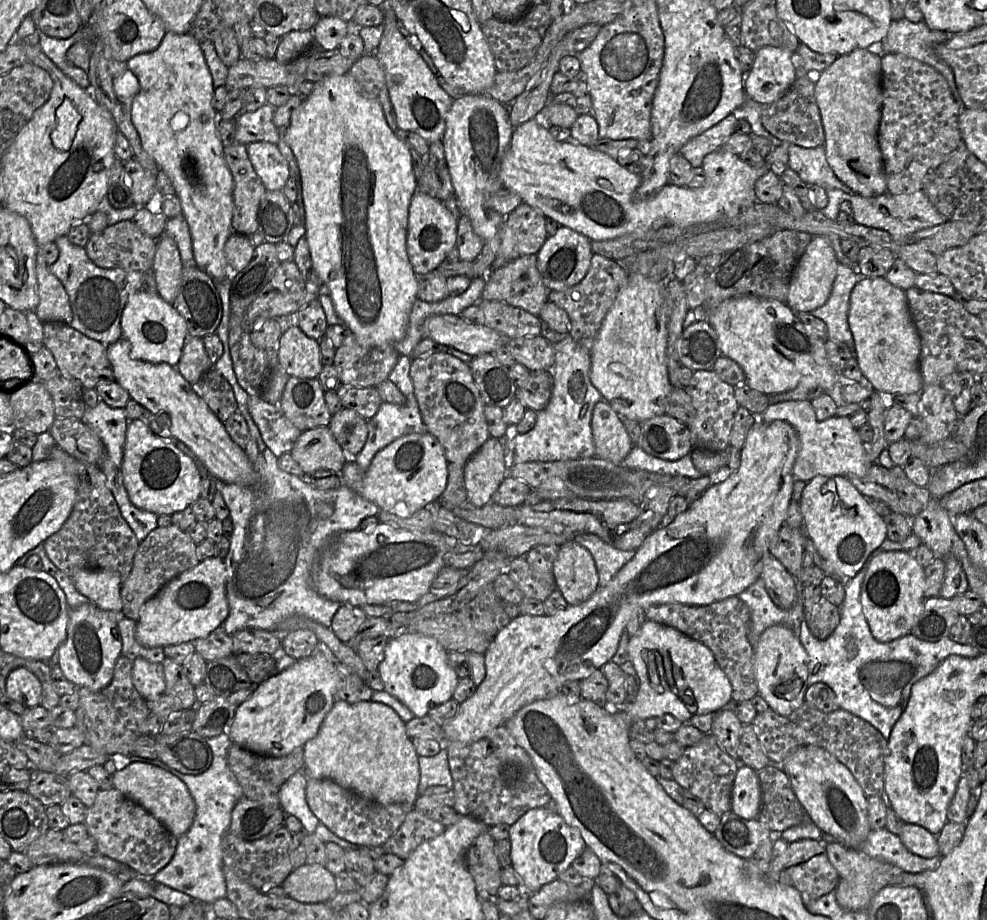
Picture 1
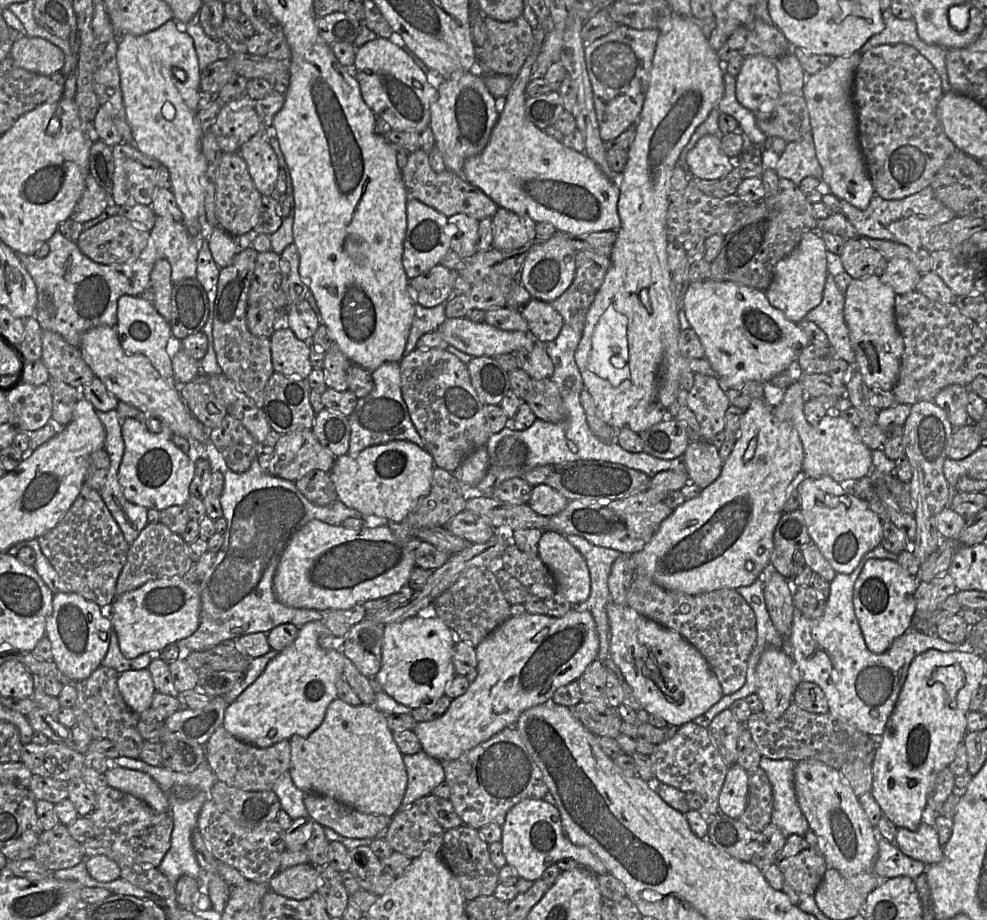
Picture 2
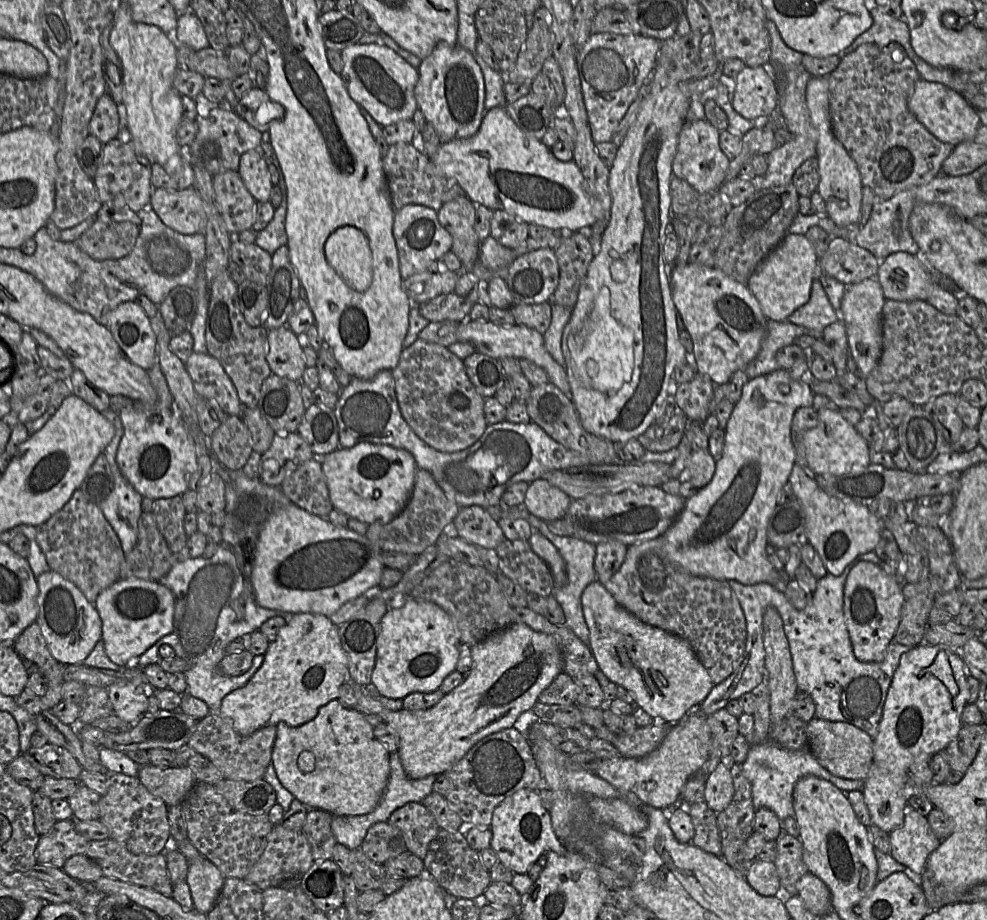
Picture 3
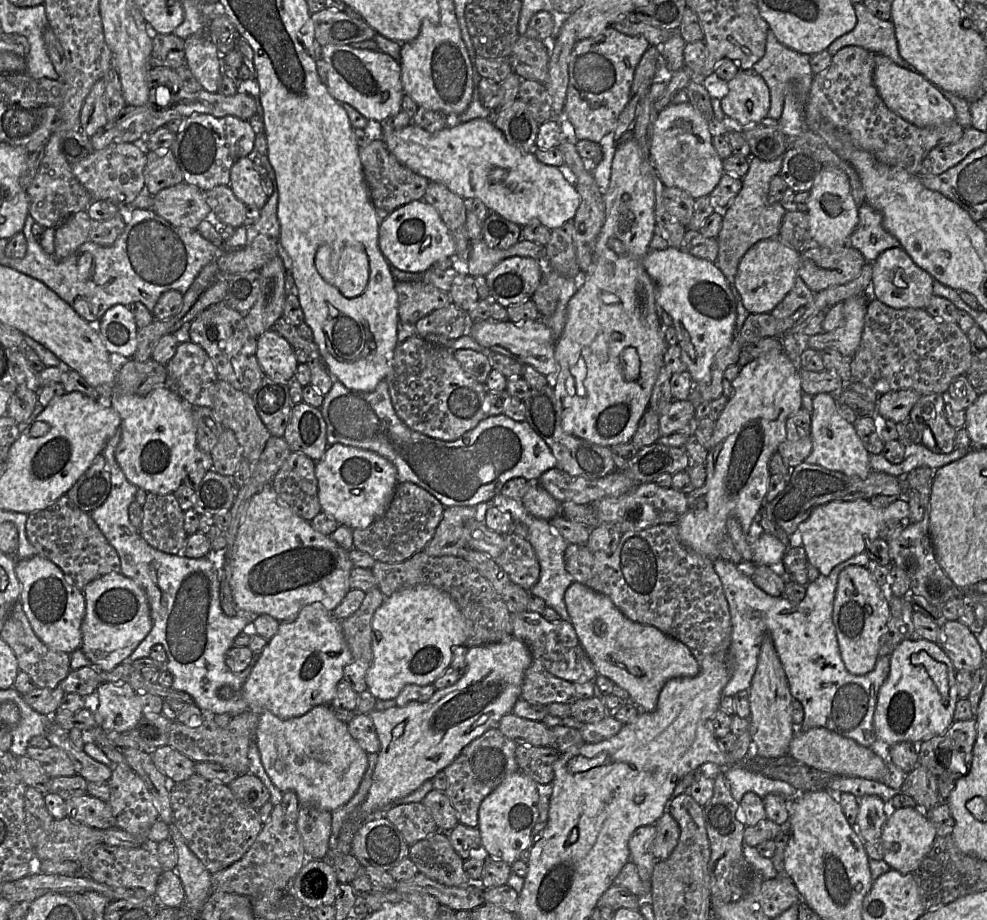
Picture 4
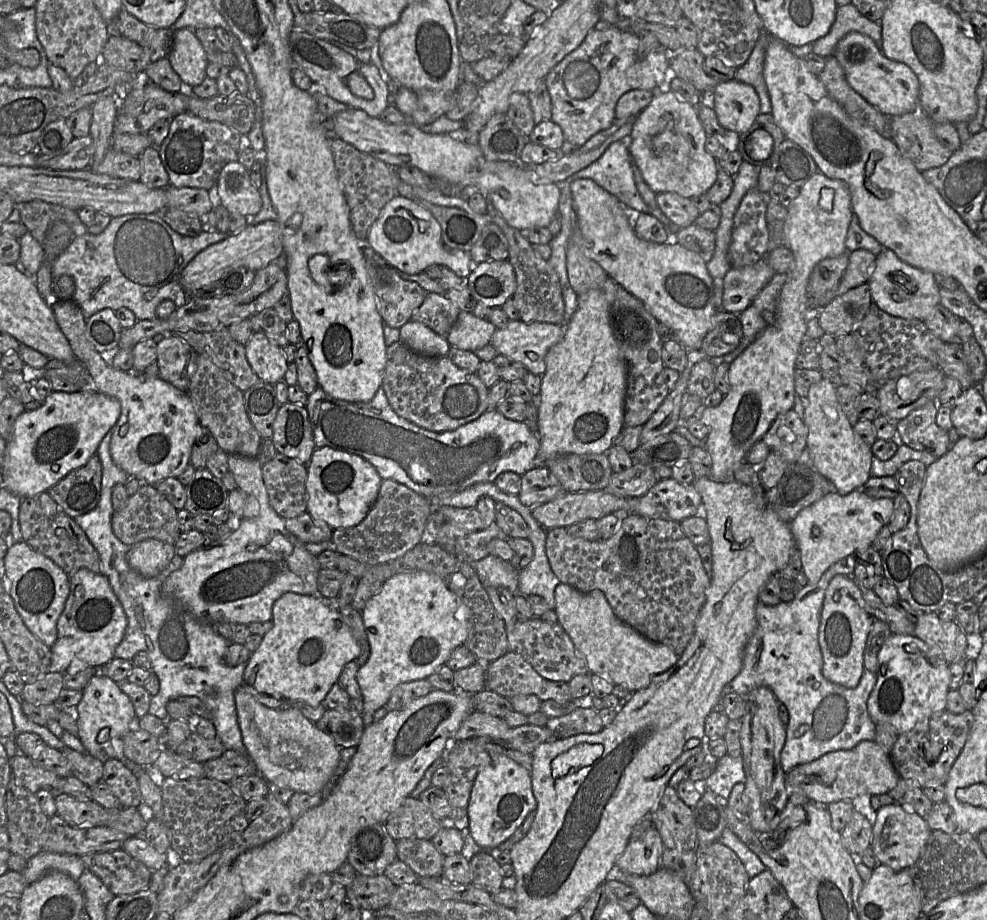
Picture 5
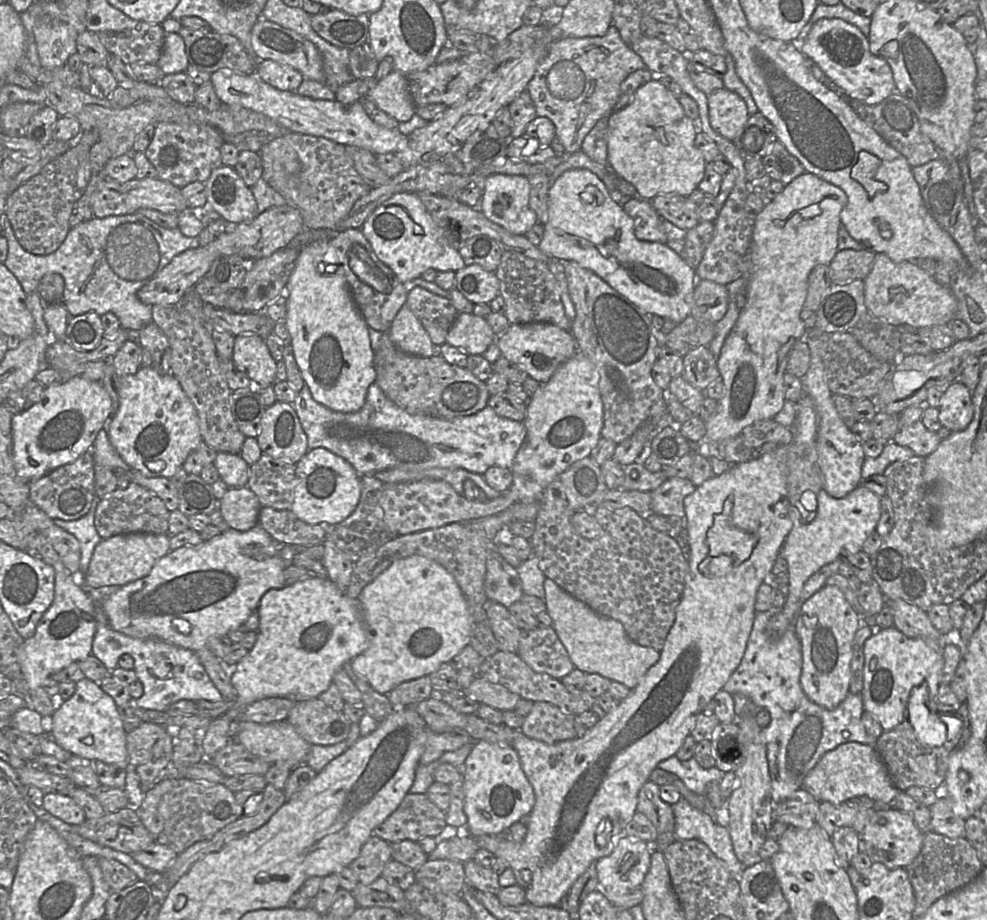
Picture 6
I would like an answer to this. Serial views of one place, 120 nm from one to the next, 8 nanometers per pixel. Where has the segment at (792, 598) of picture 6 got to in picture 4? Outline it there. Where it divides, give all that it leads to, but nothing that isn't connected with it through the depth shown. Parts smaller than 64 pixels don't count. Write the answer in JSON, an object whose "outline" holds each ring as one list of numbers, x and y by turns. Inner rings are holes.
{"outline":[[867,499,833,500,815,508,808,519,799,524,798,532,808,562,821,575,828,575,838,564,865,553,878,538,883,523,892,519,899,520,904,527,908,525,909,504,905,499,898,499,885,508,877,508]]}

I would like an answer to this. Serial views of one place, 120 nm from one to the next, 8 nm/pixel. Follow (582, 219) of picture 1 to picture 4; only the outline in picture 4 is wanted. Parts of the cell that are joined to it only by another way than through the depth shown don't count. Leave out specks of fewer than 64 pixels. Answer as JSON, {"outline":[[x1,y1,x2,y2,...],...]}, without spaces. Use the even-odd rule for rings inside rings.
{"outline":[[689,102,670,103,656,116,648,142,647,158,665,187,677,187,694,199,710,195,724,174,723,159,712,144,713,131],[478,118,455,126,429,133,415,124,393,131,381,127,381,138,390,153,404,166,446,186,463,199,480,199,489,209,506,220,521,227,540,223,552,230,572,221,580,205,580,195,576,187,569,183,558,167,541,163,533,151,524,152,510,145,503,133,495,127,492,118]]}

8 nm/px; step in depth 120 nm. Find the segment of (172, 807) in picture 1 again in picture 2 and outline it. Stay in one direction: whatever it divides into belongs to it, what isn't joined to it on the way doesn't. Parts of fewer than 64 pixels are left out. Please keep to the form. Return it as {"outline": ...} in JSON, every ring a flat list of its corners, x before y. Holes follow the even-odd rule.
{"outline":[[116,766,105,775,108,786,141,799,157,812,169,813,168,794,148,774]]}

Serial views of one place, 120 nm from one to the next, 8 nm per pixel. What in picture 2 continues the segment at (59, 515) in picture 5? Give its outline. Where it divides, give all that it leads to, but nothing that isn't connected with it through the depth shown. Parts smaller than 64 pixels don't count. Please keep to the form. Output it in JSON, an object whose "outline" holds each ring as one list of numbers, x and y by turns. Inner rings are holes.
{"outline":[[83,484,77,498,60,522,38,538,40,548,71,592,96,603,100,608,111,605,116,598,115,589,119,574,126,562,129,544,101,498,99,491]]}

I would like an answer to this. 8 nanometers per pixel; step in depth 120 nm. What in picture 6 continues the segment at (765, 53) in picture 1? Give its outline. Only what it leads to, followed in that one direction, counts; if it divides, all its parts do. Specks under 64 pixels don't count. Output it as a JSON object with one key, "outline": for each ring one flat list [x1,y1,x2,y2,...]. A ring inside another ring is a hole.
{"outline":[[724,87,707,96,711,127,722,137,734,142,741,135,749,117,745,101]]}

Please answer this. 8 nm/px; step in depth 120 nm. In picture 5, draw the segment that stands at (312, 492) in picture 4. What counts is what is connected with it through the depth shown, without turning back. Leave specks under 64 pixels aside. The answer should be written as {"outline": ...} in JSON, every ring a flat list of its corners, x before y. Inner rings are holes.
{"outline":[[279,453,262,465,270,505,282,518,295,518,307,512,307,474,306,464]]}

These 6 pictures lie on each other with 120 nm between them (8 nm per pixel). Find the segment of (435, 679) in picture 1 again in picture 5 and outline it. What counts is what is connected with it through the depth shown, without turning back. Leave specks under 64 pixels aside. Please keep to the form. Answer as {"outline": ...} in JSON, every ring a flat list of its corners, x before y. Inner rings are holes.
{"outline":[[426,571,401,573,390,577,380,592,361,611,370,655,356,675,364,702,361,717,365,726,373,722,375,711,386,706,394,688,402,683,427,679,450,658,453,650,464,645,468,636,468,610,461,598,437,575]]}

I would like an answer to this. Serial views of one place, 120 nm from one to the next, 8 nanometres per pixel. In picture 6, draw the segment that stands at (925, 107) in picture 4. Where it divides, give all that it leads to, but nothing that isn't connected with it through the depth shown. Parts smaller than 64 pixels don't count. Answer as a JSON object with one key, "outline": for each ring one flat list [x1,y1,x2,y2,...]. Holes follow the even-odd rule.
{"outline":[[837,18,820,19,810,29,804,27,796,43,806,59,812,59,821,68,827,79,836,87,835,91,848,100,876,105,896,91,891,67,885,60,870,52,868,37,853,24]]}

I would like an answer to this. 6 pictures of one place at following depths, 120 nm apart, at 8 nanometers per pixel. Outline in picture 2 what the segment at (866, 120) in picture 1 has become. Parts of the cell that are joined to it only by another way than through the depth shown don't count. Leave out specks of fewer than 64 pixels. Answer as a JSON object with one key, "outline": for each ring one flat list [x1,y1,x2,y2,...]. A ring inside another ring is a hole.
{"outline":[[863,54,835,57,819,72,807,76,802,95,809,111,811,134,817,159,822,168,821,182,839,200,865,210,875,191,858,143,858,125,852,88,855,71]]}

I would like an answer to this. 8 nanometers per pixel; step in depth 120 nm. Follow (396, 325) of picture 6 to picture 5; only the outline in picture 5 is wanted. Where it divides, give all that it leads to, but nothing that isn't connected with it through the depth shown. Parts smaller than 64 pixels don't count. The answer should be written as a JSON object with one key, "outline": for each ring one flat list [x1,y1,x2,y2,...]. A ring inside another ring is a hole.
{"outline":[[410,320,400,331,400,341,414,352,429,357,446,357,451,348,446,338,422,323]]}

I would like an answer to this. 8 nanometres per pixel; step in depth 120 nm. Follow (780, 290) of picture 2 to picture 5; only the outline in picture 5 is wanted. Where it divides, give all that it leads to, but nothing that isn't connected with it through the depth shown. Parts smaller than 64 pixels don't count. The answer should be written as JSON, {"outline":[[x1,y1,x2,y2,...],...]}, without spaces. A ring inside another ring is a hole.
{"outline":[[765,257,748,266,731,268,723,280,721,309,743,312,775,274]]}

